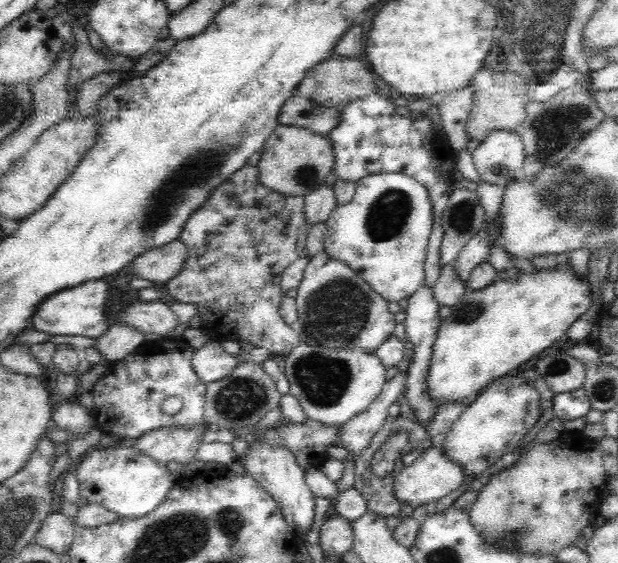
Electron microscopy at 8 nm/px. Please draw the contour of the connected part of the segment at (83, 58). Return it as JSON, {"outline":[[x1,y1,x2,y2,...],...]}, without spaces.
{"outline":[[77,20,72,21,72,27,74,35,77,37,78,45,74,50,75,56,73,56,73,60,70,60,70,70,67,83,65,84,65,90,67,90,69,96,68,104,75,106,77,83,83,82,83,80,89,80,89,78,93,78,93,76,99,74,124,71,128,67,128,64,121,56,117,56,113,60,101,58,98,52,91,47,87,33,79,28]]}

